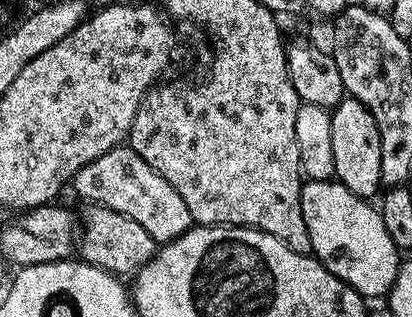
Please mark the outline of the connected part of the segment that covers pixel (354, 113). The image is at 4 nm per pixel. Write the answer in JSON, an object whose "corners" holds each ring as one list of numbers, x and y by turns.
{"corners":[[345,96,331,111,333,124,333,160,335,161,335,178,353,192,353,196,374,199,381,190,381,132,377,132,377,120,373,120,373,112,365,108,356,98]]}

